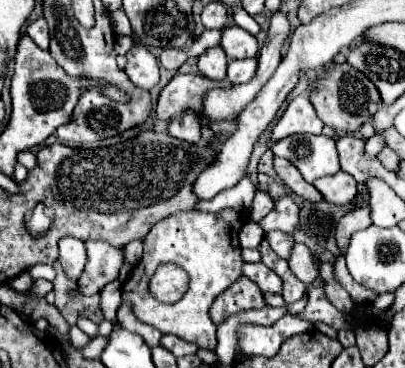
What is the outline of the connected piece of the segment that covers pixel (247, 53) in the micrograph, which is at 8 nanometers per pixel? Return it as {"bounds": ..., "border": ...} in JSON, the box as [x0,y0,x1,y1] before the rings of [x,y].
{"bounds":[221,25,259,59],"border":[[[231,25],[223,31],[223,37],[221,37],[221,47],[223,51],[227,53],[229,59],[245,59],[245,57],[255,57],[257,51],[259,51],[259,45],[257,45],[257,39],[247,33],[245,29],[237,27],[237,25]]]}

